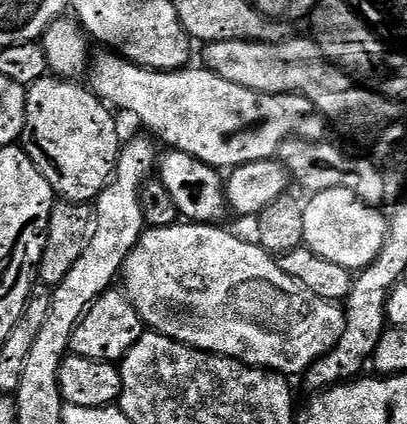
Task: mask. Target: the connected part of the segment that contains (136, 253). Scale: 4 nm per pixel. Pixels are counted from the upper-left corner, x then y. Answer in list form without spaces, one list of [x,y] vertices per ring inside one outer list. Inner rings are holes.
[[[178,223],[171,227],[146,228],[129,252],[123,270],[123,292],[141,321],[154,333],[167,335],[192,349],[234,357],[244,365],[256,365],[274,373],[304,374],[343,335],[345,310],[338,302],[324,301],[307,293],[301,284],[281,270],[280,264],[260,245],[244,241],[216,224]]]

